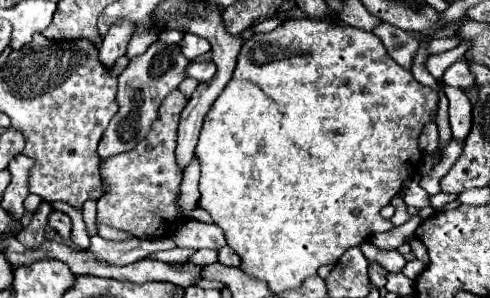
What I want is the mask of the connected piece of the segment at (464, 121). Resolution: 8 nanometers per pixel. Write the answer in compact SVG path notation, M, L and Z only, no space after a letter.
M442 85L446 97L450 99L450 129L452 137L460 143L466 141L470 129L472 129L472 105L462 89Z

